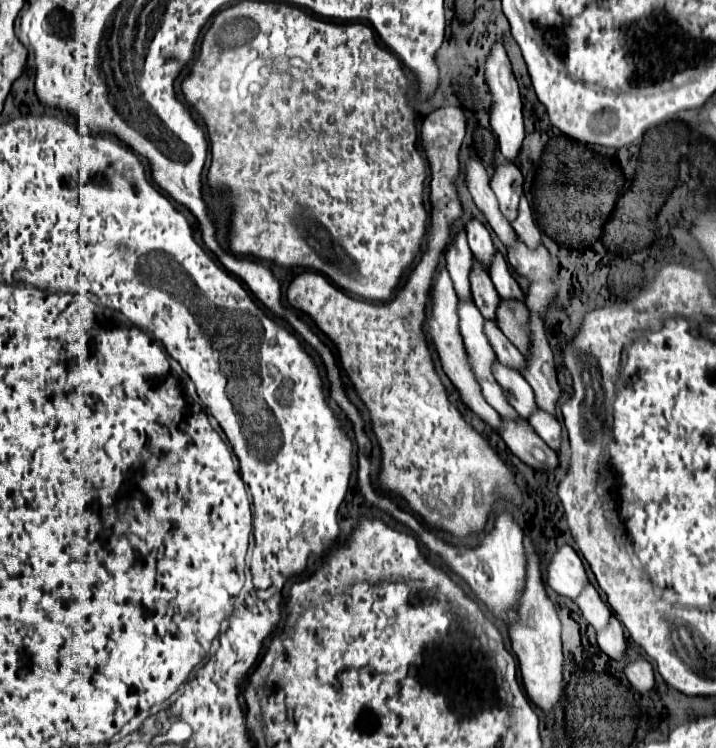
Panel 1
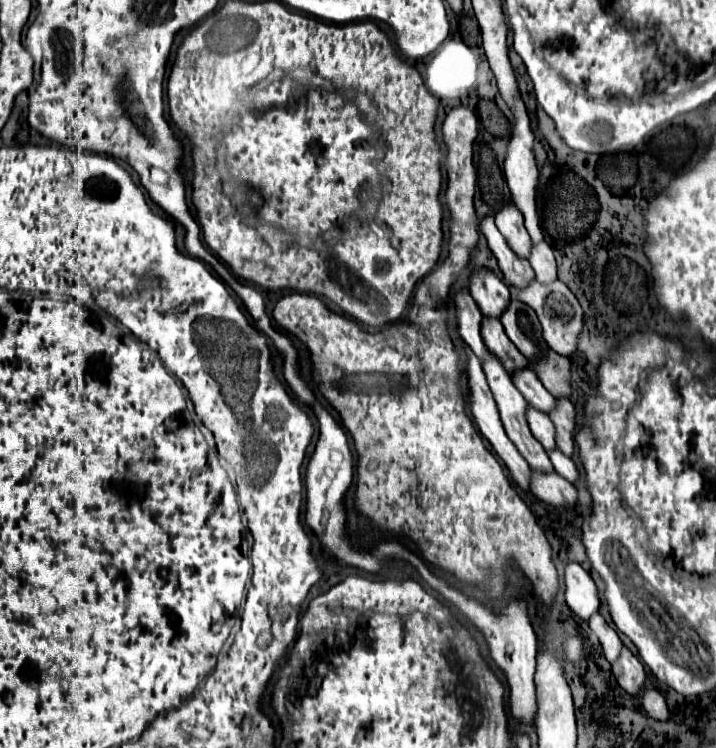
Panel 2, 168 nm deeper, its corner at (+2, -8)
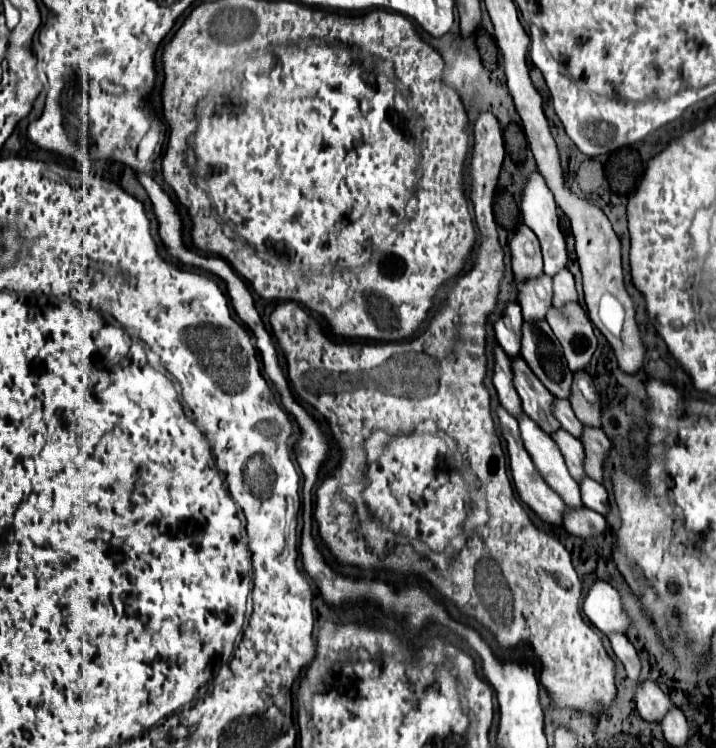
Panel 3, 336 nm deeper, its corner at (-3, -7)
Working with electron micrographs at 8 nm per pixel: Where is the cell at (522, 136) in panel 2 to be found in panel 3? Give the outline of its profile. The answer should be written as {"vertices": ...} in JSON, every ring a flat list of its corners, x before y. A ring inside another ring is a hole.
{"vertices":[[534,170,526,176,524,184,522,184,522,218,524,218,524,224,528,228,532,228,532,232,538,236,540,240,540,246,542,246,542,254,544,254,544,272,548,276,554,276,560,268,566,266,568,262,568,254,566,254,566,242,564,242,564,236,560,232,560,226,558,226,558,214,556,214,556,202,554,202,554,194,552,190,546,186,546,180,544,176]]}

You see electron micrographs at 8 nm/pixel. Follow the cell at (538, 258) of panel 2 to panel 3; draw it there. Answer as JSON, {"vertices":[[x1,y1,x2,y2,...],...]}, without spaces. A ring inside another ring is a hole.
{"vertices":[[562,268,558,274,552,276,552,284,554,284,554,296,552,296,554,306,562,306,568,300,578,300,574,288,574,276,566,268]]}

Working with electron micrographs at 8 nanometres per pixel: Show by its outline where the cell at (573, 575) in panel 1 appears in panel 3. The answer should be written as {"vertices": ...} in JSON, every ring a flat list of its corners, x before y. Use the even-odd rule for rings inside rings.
{"vertices":[[596,580,588,588,582,610,590,618,590,622,604,634,610,632,626,634,630,626,630,618,622,608,620,594,604,580]]}

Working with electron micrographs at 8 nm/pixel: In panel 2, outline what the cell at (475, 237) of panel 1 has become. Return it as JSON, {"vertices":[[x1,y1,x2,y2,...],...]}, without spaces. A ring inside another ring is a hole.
{"vertices":[[491,269,471,277,471,297,475,299,483,317,491,319,501,319,501,311,505,311,505,307,511,303,509,287,501,283]]}

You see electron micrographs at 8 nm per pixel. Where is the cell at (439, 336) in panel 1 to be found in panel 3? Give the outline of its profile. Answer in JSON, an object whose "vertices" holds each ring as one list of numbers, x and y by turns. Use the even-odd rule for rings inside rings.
{"vertices":[[500,404,496,406,496,414,498,414,498,420,500,420,500,430,502,430,502,436,508,444,508,454,510,454,510,470,512,470,512,478,514,478,514,486,516,486,516,492,518,496,522,498,524,504,528,504,542,520,550,522,550,524,562,524,562,506,564,500,544,482,544,478,538,474,534,462,530,460,530,454,526,452,526,448,522,446,522,438,518,434,518,422,514,420,512,414,508,414]]}

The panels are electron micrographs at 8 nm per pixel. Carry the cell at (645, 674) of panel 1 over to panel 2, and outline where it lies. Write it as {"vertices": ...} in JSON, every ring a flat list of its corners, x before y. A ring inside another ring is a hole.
{"vertices":[[645,689,641,693,641,705,649,713,649,717,653,717,657,721,667,721,669,719,669,707,665,703,665,697,659,691]]}

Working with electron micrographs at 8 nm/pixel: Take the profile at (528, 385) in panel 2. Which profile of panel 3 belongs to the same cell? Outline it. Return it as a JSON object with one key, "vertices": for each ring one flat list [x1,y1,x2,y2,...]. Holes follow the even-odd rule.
{"vertices":[[556,398,552,400,552,414,556,416,556,420,560,422,560,426,564,430,568,430,570,434,574,434,578,438,578,434,582,434,582,422,574,416,572,408,570,408,570,402,566,402,564,398]]}

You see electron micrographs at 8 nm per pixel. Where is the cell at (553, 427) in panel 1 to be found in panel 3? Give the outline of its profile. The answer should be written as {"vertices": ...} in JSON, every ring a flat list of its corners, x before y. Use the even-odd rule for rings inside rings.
{"vertices":[[584,476,580,480,580,492,582,492,582,502,586,506,590,506,592,510,598,510,600,514,608,512,608,492,600,482]]}

